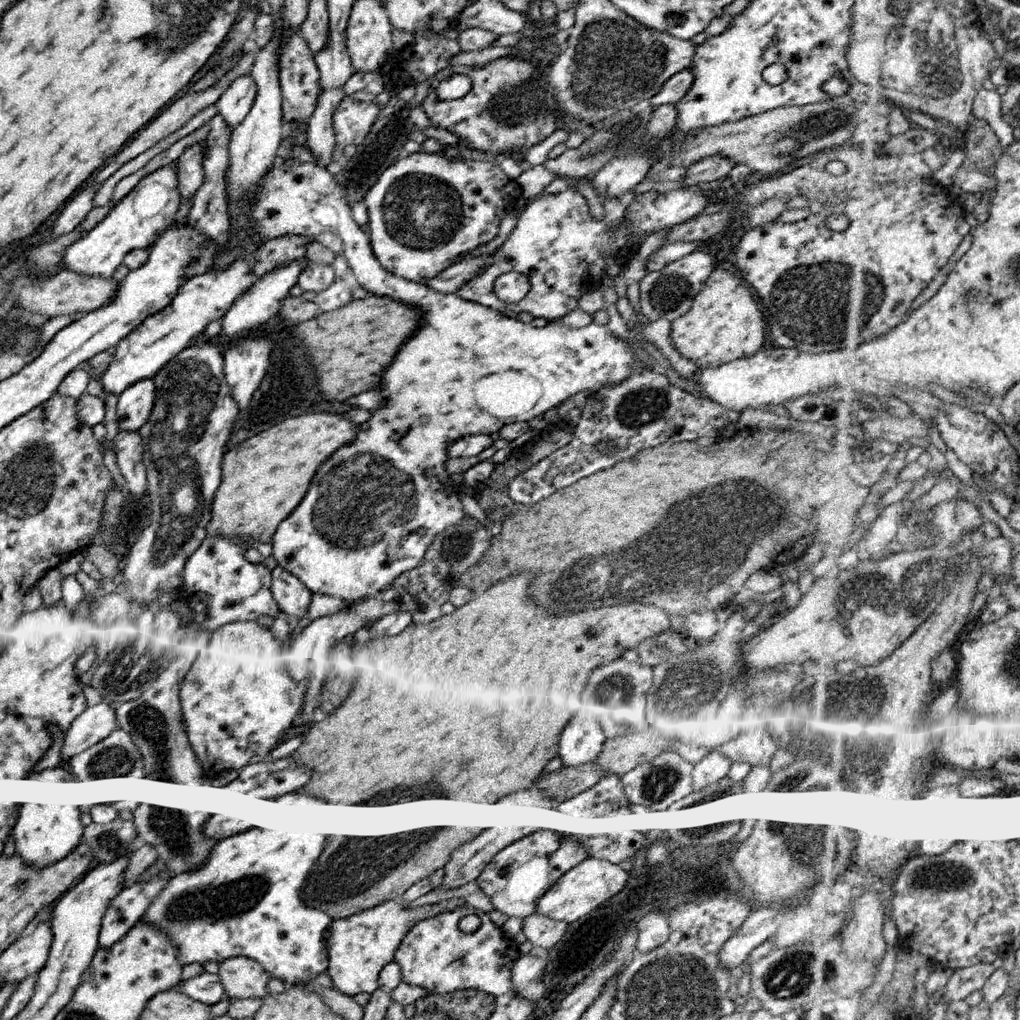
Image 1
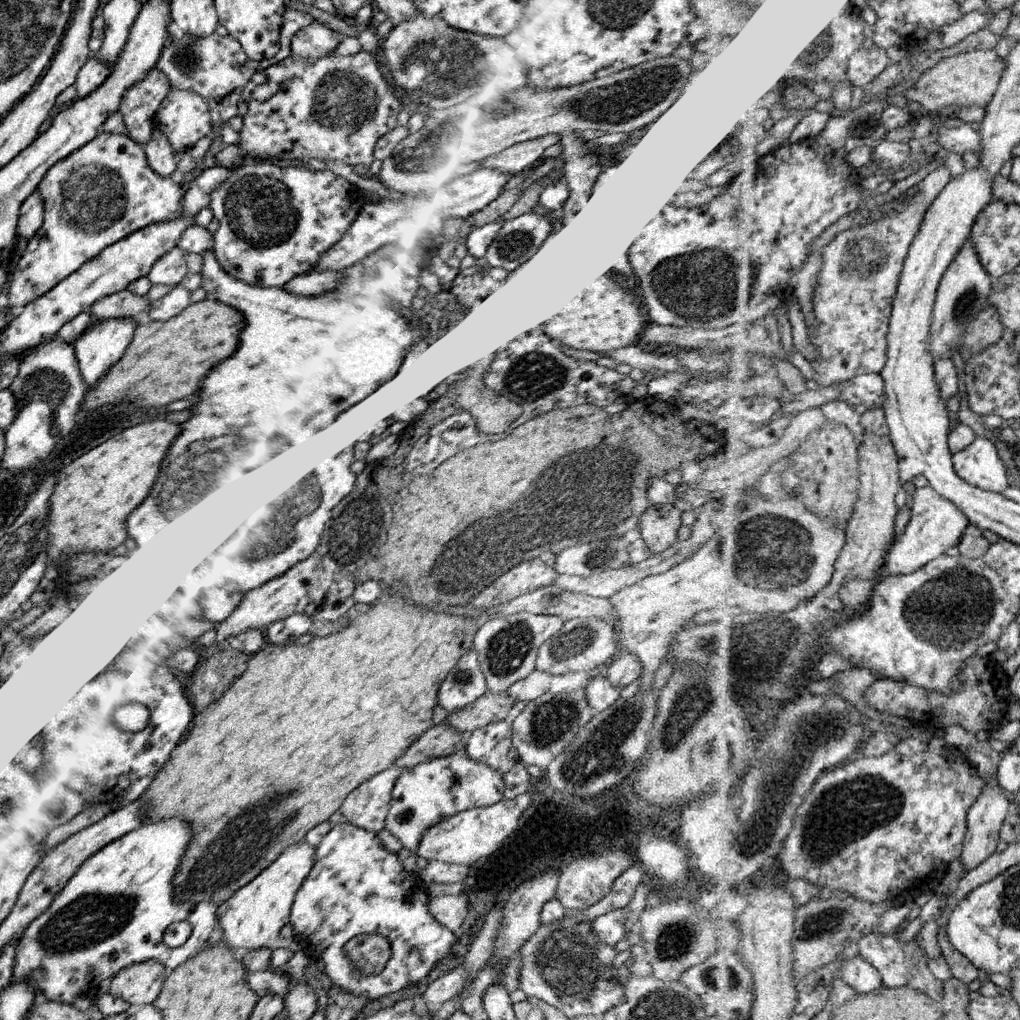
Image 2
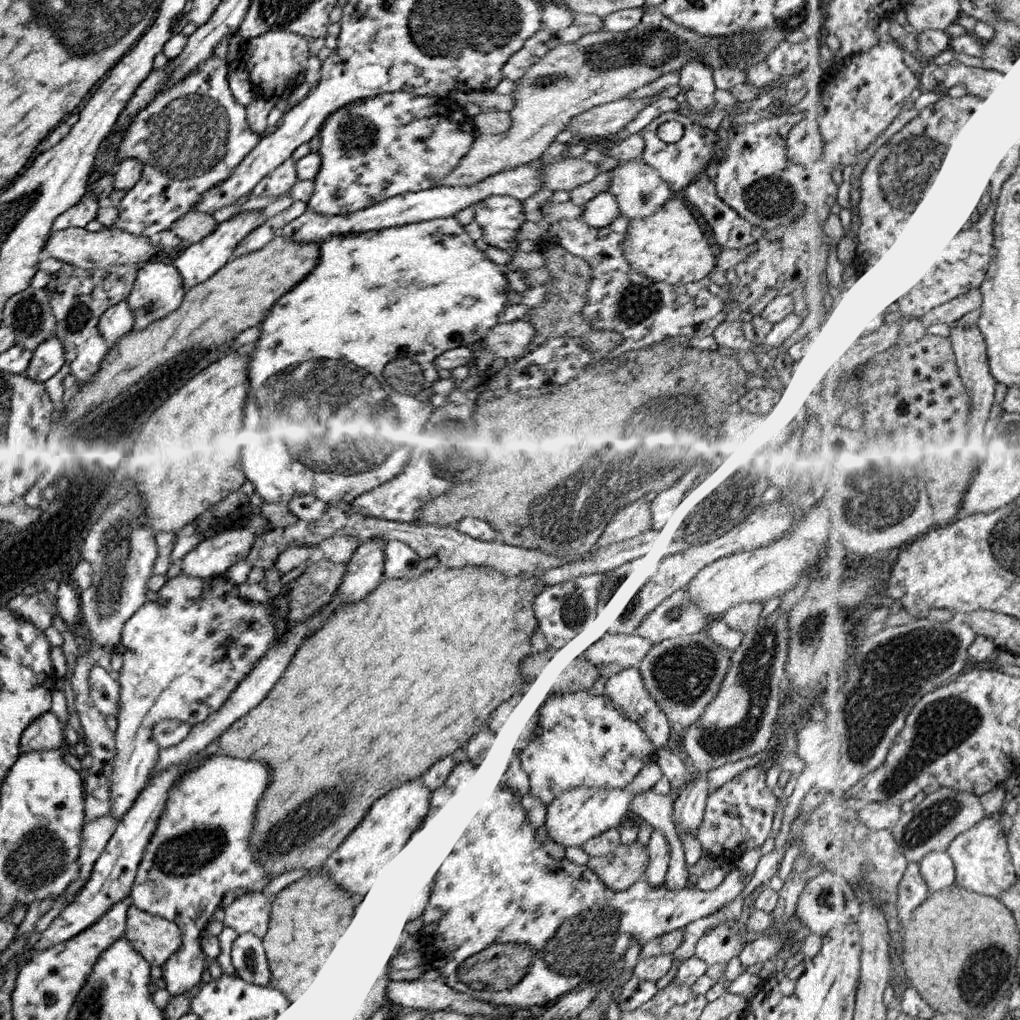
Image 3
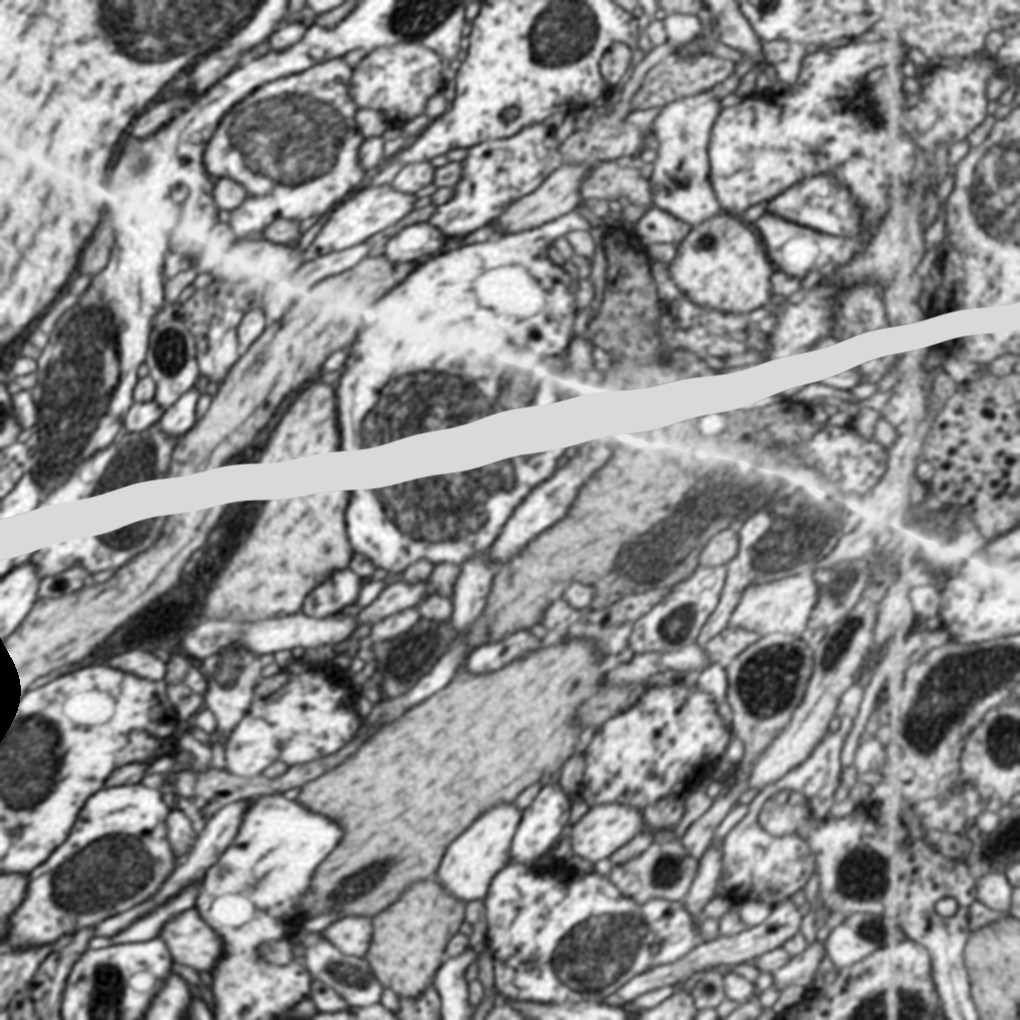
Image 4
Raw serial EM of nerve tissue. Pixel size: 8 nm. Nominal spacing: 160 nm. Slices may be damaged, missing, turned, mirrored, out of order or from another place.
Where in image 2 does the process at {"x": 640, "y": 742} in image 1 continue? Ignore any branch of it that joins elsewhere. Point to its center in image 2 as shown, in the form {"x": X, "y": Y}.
{"x": 491, "y": 707}

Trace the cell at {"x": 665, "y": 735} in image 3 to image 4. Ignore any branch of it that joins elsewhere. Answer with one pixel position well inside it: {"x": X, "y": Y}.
{"x": 712, "y": 678}

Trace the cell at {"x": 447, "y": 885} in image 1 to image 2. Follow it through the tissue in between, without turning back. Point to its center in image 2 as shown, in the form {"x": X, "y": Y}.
{"x": 368, "y": 804}

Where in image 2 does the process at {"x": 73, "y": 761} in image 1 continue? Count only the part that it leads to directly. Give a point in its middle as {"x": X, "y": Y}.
{"x": 8, "y": 797}

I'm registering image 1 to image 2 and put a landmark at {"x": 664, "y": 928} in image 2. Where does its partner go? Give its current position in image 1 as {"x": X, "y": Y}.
{"x": 766, "y": 968}

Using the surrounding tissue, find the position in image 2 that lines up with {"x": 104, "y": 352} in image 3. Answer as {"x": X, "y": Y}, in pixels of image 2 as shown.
{"x": 3, "y": 428}

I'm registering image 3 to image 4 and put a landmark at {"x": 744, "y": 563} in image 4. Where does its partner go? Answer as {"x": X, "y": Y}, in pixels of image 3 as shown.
{"x": 648, "y": 531}

